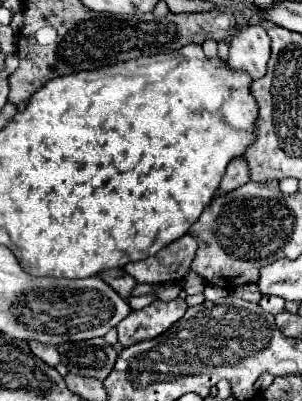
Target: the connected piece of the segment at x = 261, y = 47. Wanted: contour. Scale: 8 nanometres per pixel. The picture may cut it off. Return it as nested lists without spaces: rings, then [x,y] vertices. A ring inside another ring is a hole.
[[[249,26],[237,32],[229,44],[229,66],[231,70],[247,72],[251,80],[265,76],[271,40],[259,26]]]

